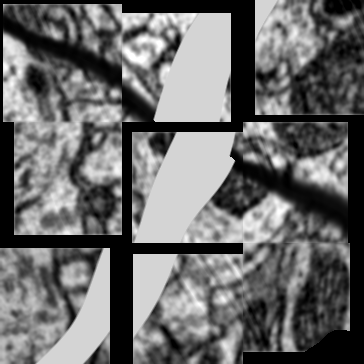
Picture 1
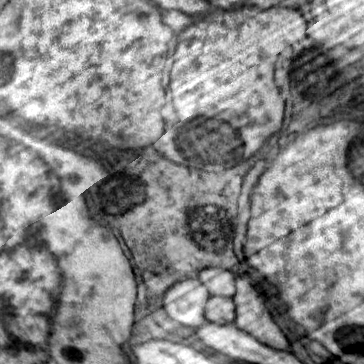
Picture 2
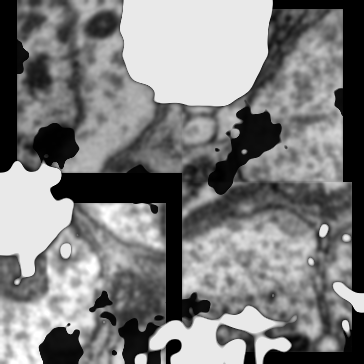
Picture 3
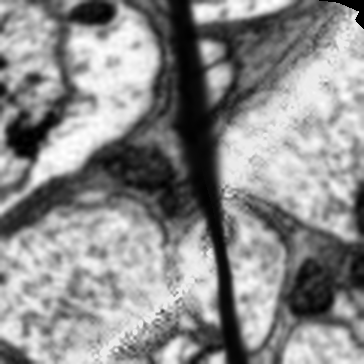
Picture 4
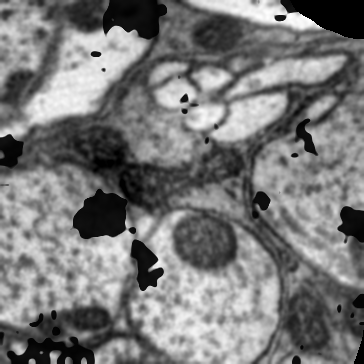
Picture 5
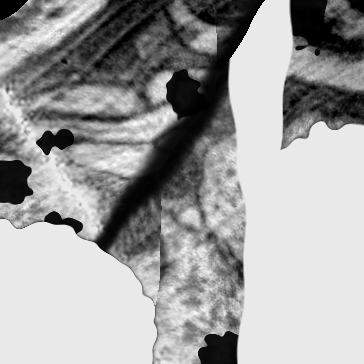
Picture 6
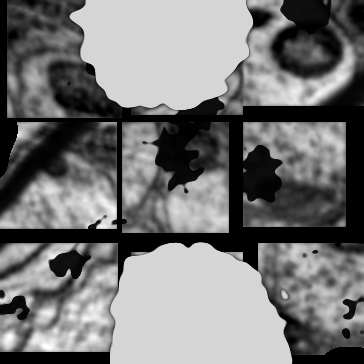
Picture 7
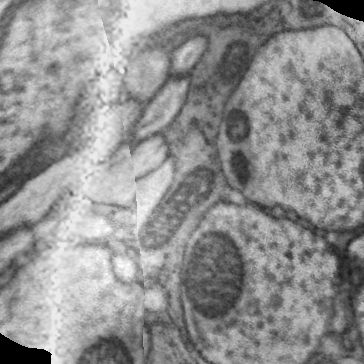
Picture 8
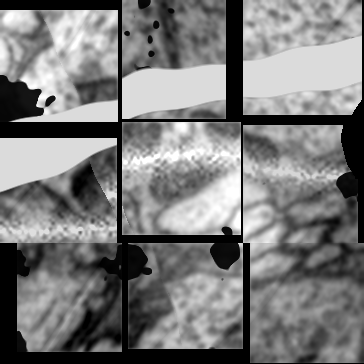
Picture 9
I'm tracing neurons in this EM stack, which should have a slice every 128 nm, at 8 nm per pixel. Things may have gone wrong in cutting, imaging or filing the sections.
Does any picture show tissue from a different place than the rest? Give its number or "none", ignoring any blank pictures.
1

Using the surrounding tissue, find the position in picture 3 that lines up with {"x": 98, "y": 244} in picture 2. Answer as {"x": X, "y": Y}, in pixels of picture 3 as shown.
{"x": 131, "y": 138}

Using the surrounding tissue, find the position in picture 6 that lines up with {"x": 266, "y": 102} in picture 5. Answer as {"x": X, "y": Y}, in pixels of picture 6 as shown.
{"x": 89, "y": 145}

